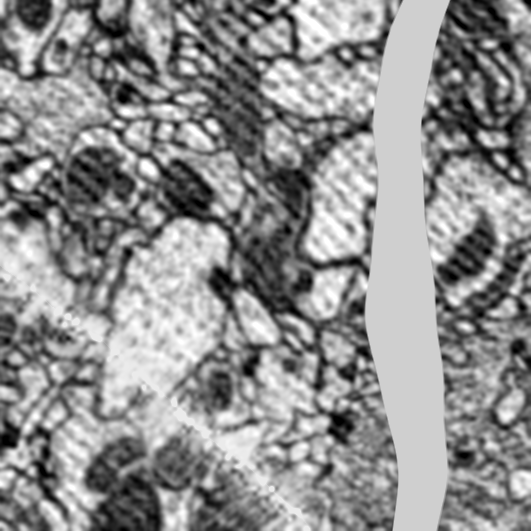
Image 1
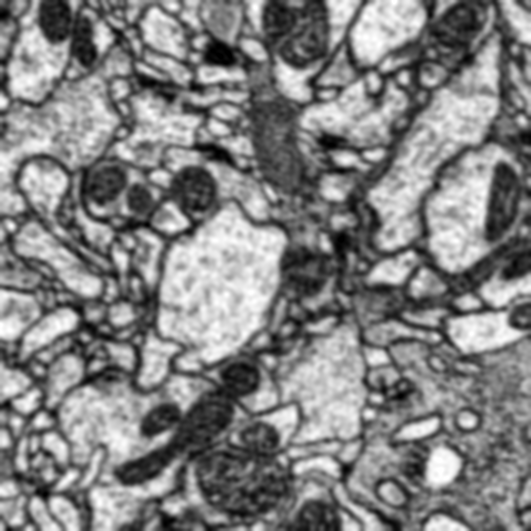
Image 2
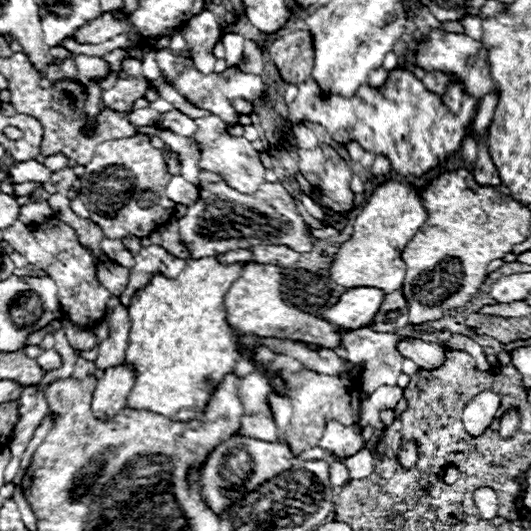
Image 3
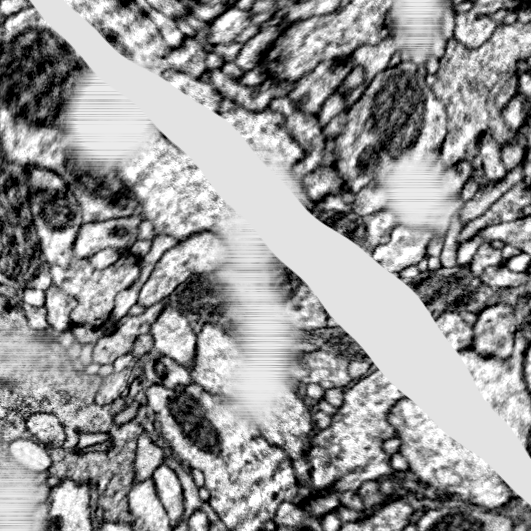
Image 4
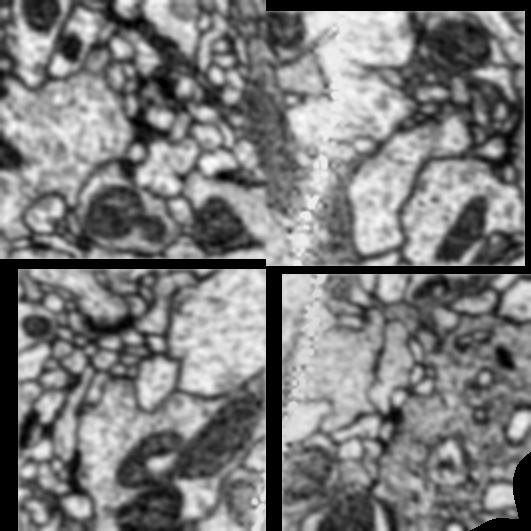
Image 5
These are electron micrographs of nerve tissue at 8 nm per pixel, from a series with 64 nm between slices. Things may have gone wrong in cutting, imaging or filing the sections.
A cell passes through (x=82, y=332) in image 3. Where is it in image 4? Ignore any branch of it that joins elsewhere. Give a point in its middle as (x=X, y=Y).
(x=252, y=51)

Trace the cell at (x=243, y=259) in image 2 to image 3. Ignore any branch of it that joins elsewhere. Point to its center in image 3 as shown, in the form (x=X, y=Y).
(x=175, y=336)

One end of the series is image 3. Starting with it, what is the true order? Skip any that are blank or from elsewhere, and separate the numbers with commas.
3, 4, 1, 5, 2

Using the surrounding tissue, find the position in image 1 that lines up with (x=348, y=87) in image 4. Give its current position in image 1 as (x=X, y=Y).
(x=82, y=237)

